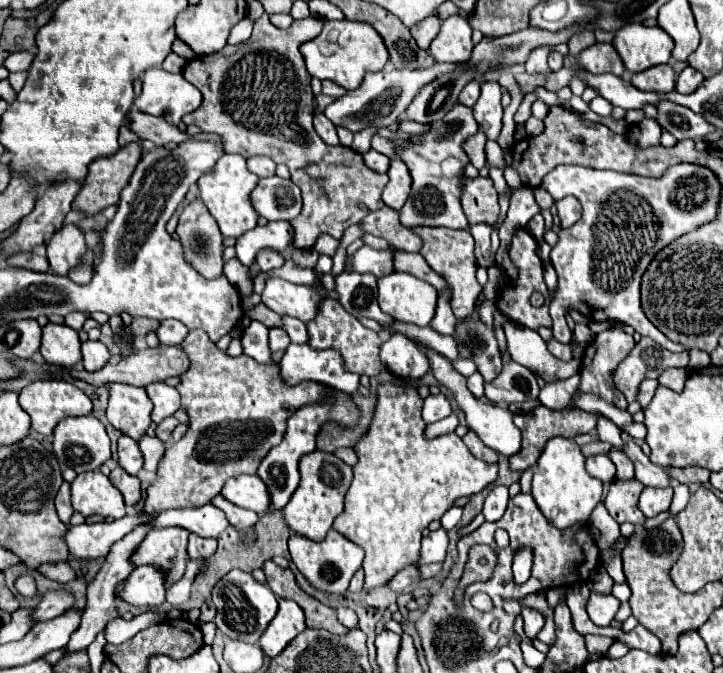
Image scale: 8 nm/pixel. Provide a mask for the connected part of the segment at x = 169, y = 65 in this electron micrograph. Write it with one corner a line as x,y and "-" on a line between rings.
174,53
162,63
162,67
166,69
166,71
170,71
170,73
182,73
182,69
184,69
184,59
180,59
180,57
176,57

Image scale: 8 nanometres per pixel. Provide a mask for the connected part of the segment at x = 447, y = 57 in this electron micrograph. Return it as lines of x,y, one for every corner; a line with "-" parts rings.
460,15
444,19
438,37
430,45
430,53
438,63
462,63
468,61
472,51
472,27

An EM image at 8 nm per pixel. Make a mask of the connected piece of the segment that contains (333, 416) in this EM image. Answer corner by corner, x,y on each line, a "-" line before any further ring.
332,389
332,399
334,401
318,401
318,403
308,403
304,407
300,407
290,419
288,419
288,429
286,429
286,435
282,439
280,445
272,447
268,451
268,455
264,457
264,461
260,463
258,467
258,477
268,485
270,489
270,495
272,495
272,509
282,509
290,495
296,491
298,487
298,481
300,481
300,473
298,473
298,461
304,453
310,453
316,449
316,435
318,431
322,429
324,423
336,423
336,425
342,425
342,427
356,427
360,417
362,417
362,411
360,407
352,401
352,395
350,393
344,393
344,391
338,391
338,389

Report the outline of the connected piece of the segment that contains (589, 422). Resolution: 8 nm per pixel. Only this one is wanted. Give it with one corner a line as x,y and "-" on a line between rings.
540,405
538,409
530,411
530,413
518,413
514,415
514,425
522,431
522,447
518,453
510,455
510,469
514,471
526,471
530,467
536,465
544,445
548,439
552,437
568,437
568,439
574,439
576,435
582,435
582,433
592,433
594,427
596,427
596,417
582,411
582,409
562,409
562,411
552,411
544,405

